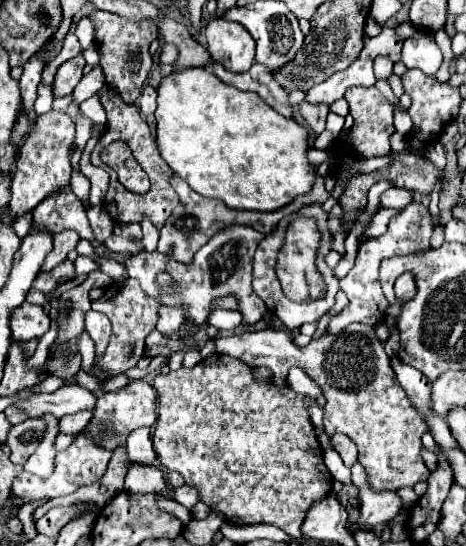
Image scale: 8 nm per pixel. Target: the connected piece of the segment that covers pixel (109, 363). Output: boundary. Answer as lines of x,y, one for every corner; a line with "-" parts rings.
127,278
123,282
113,282
111,286
105,288
105,296
101,300
93,302
93,310
103,312
111,320
113,334
111,334
111,342
109,342
101,362
93,364
93,376
95,378
103,380
109,376
121,374
127,368
137,366
137,362
145,350
145,336
155,328
155,324
159,320
159,308
161,306
163,304
157,298
151,298
141,290
136,279

